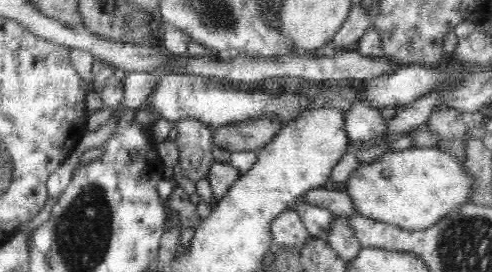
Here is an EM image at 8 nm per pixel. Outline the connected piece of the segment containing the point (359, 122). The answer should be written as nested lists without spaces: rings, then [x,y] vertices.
[[[367,104],[353,105],[347,117],[348,137],[351,144],[354,145],[357,141],[369,141],[377,137],[383,129],[390,127],[390,124],[379,115],[379,110]]]

